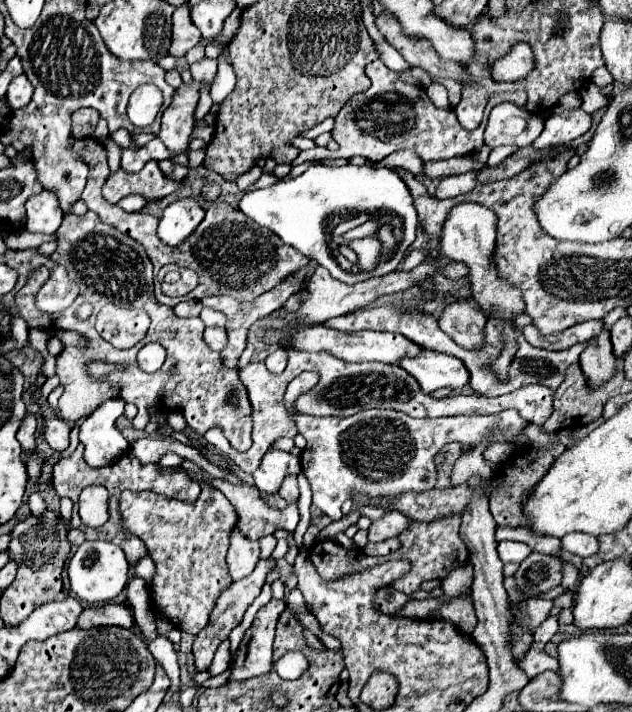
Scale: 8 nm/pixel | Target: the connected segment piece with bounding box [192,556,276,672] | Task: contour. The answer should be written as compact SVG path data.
M272 556L266 558L266 560L260 560L258 566L256 566L256 570L254 570L248 578L242 578L242 580L232 582L232 584L218 596L218 600L214 602L214 608L212 608L212 612L210 612L210 620L208 620L206 628L196 636L194 646L192 646L194 664L196 664L196 670L198 670L198 672L208 670L208 666L210 666L210 662L212 662L212 658L214 658L216 648L218 648L218 646L228 638L228 634L242 622L242 616L244 616L246 608L248 608L248 606L254 602L254 598L260 594L264 582L266 582L266 576L268 576L270 570L274 570L274 566L276 566L276 560L274 560Z

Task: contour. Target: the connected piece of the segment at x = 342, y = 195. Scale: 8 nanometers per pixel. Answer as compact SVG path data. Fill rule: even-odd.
M310 164L310 168L296 178L278 180L276 184L262 190L248 190L242 196L238 208L256 224L272 230L286 244L294 246L306 258L316 260L332 274L333 278L346 284L356 284L374 276L394 272L402 262L402 258L406 256L408 246L414 242L418 228L418 216L412 204L412 194L402 182L402 178L390 168L370 168L370 166L352 166L352 164L346 166ZM376 210L390 210L402 218L402 240L398 242L398 248L392 254L392 258L388 262L380 262L370 272L362 272L354 266L354 262L346 260L338 250L337 263L332 250L336 246L332 244L334 226L344 218L352 218L360 212L374 214Z

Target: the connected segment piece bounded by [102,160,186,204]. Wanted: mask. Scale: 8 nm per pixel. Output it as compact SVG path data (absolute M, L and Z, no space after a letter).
M150 160L138 174L128 174L124 170L110 174L102 188L102 194L110 204L118 202L128 194L142 194L146 200L160 200L172 192L178 192L184 184L186 180L176 182L164 176L158 168L158 162Z

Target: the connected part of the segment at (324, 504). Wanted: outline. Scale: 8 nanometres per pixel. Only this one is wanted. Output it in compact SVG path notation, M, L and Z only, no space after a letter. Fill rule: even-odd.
M302 372L300 376L296 376L286 390L286 408L296 418L298 432L308 440L300 456L300 462L302 462L302 472L312 488L312 504L324 510L326 516L330 516L332 520L340 520L342 502L350 498L350 492L366 492L370 498L378 498L378 496L390 498L390 496L400 496L402 492L408 492L408 490L422 492L422 490L434 488L436 484L434 456L448 442L460 442L460 444L470 444L470 446L478 446L482 438L488 438L490 444L514 442L518 432L528 424L526 420L518 416L514 408L502 410L498 416L446 416L446 418L412 418L404 412L382 410L382 408L362 410L348 418L334 418L334 416L314 418L314 416L302 416L294 412L294 400L302 392L308 392L316 382L318 378L314 378L312 372Z

